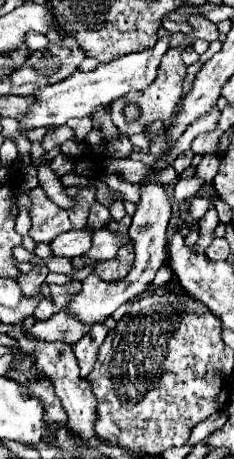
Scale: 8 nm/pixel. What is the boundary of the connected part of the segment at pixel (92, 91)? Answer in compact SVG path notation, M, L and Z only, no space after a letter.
M161 37L153 49L145 49L139 53L129 53L129 55L121 55L115 57L109 63L101 63L95 71L91 73L81 73L75 71L73 75L69 75L67 79L43 87L35 93L37 103L29 109L27 117L21 121L23 129L35 129L35 127L47 127L47 125L65 125L67 119L71 117L89 117L93 115L101 105L111 105L113 101L121 99L123 95L127 95L129 91L141 91L147 89L157 75L157 67L165 55L165 51L169 49L169 37Z

